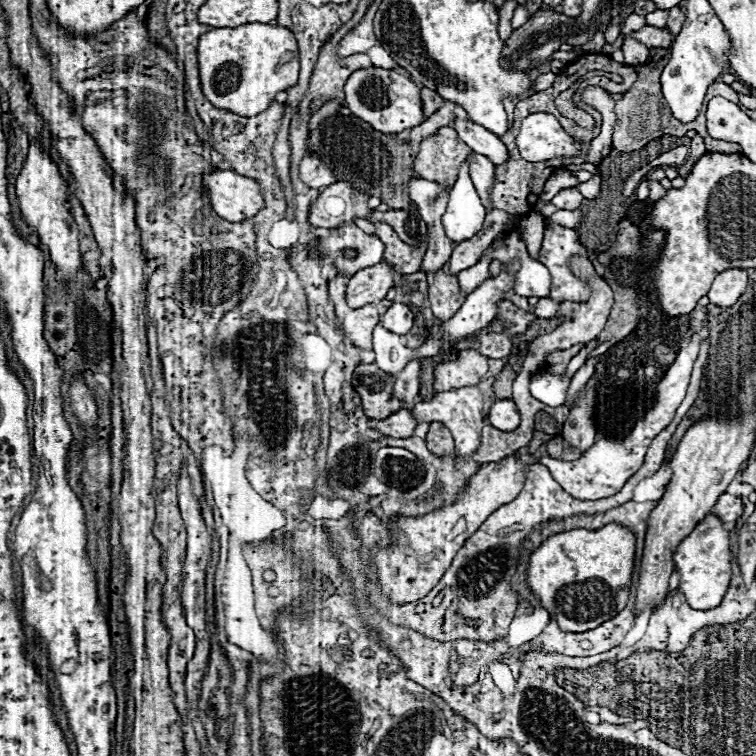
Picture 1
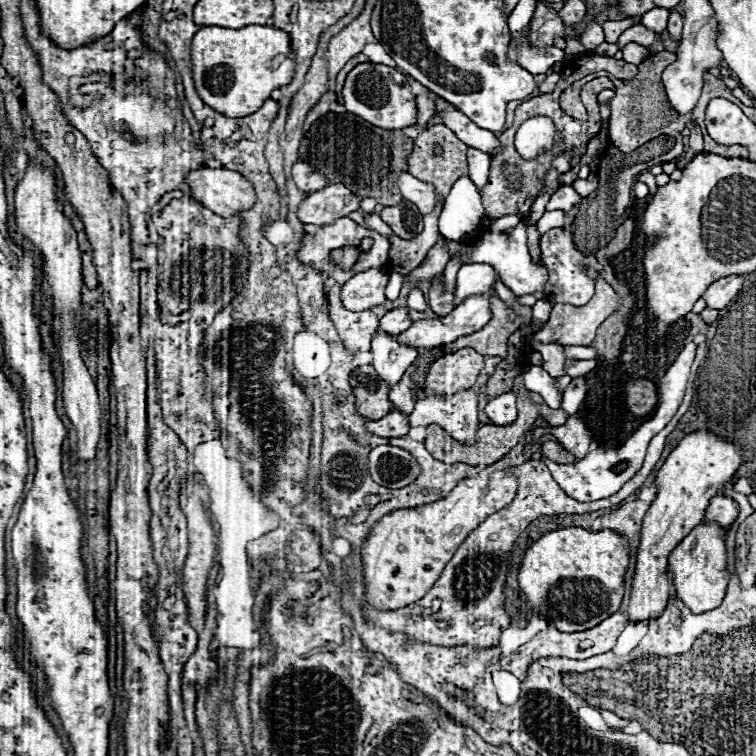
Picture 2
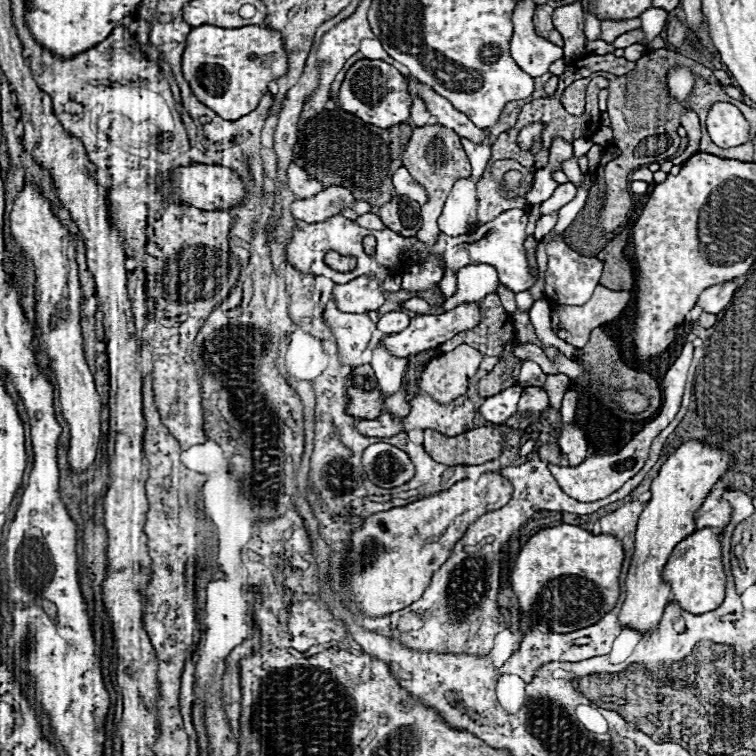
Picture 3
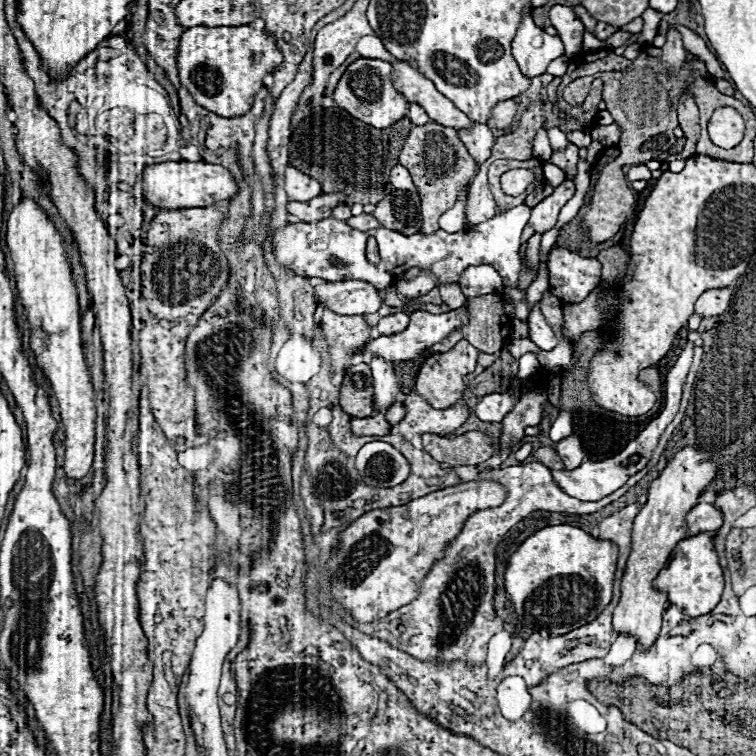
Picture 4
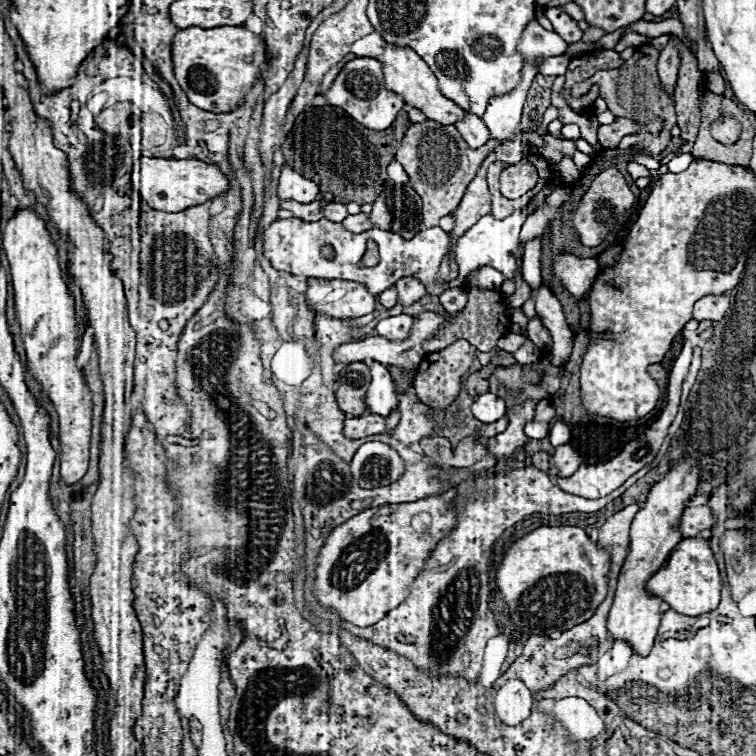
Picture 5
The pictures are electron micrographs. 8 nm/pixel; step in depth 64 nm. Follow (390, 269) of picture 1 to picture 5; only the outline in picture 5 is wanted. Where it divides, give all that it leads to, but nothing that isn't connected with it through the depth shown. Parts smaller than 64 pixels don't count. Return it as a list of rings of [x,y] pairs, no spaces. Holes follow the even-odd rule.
[[[314,280],[308,282],[308,306],[318,314],[330,314],[332,318],[360,318],[364,314],[372,314],[376,310],[376,296],[368,292],[364,284],[348,282],[348,280]]]

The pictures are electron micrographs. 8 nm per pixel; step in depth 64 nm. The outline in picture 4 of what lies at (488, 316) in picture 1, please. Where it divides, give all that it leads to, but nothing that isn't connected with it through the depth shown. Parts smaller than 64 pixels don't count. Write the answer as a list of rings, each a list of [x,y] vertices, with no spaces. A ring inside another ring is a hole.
[[[456,308],[456,310],[450,310],[446,314],[430,314],[430,312],[422,312],[422,310],[416,310],[410,314],[410,326],[400,332],[400,334],[394,334],[394,336],[380,336],[376,340],[372,340],[370,344],[366,344],[362,350],[370,350],[372,354],[376,356],[382,356],[384,360],[388,362],[400,362],[400,360],[418,360],[420,354],[430,348],[432,344],[448,338],[454,330],[458,330],[460,326],[468,324],[468,312],[466,308]]]

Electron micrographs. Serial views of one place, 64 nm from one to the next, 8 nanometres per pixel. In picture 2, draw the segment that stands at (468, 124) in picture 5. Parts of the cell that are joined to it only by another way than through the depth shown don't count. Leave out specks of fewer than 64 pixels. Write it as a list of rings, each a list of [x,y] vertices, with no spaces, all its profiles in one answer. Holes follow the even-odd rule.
[[[468,148],[468,170],[478,190],[484,190],[484,184],[488,182],[488,174],[490,174],[490,156],[486,152]]]

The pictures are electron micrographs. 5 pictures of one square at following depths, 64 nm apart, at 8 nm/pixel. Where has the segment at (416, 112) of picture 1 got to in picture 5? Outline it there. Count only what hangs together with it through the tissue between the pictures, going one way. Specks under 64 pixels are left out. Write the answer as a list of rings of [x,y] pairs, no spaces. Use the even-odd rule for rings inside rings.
[[[354,58],[354,60],[350,60],[342,68],[338,78],[330,86],[330,90],[324,92],[324,96],[330,100],[332,106],[344,108],[356,122],[360,122],[372,130],[386,130],[388,126],[392,126],[392,122],[400,114],[400,110],[404,110],[404,106],[406,106],[400,96],[396,96],[394,92],[388,92],[384,88],[382,64],[376,58]]]

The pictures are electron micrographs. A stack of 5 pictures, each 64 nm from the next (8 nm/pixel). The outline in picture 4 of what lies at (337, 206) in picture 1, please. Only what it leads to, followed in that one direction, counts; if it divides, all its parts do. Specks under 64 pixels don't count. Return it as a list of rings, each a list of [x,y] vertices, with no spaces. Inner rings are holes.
[[[328,192],[316,196],[316,200],[308,200],[308,204],[288,204],[288,212],[298,216],[302,222],[318,222],[324,220],[332,214],[332,208],[346,204],[346,194],[344,192]]]

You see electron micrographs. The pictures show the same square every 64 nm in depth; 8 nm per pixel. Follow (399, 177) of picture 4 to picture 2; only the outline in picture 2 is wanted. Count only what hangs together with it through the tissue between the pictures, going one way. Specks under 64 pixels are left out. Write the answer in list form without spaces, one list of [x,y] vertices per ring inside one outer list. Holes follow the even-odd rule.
[[[408,172],[400,176],[398,184],[400,184],[402,196],[406,200],[414,202],[418,206],[420,214],[430,214],[436,208],[436,204],[438,204],[438,192],[436,192],[436,188],[432,188],[432,184],[426,184],[426,182],[410,176]]]

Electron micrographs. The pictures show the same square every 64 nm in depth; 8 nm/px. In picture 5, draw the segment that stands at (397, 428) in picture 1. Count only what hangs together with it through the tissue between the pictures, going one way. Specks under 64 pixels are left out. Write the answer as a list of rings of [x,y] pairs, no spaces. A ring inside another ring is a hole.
[[[378,414],[348,418],[344,424],[344,434],[346,438],[352,438],[352,440],[374,436],[374,434],[384,434],[384,432],[386,432],[386,424],[384,424],[384,418]]]

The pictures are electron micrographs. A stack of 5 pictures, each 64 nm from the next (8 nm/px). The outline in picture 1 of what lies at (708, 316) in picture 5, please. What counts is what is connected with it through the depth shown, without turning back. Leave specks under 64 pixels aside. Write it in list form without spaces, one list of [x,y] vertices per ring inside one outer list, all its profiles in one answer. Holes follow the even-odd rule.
[[[742,268],[724,270],[714,278],[708,298],[716,306],[732,306],[744,294],[746,284],[748,284],[746,270],[742,270]]]

